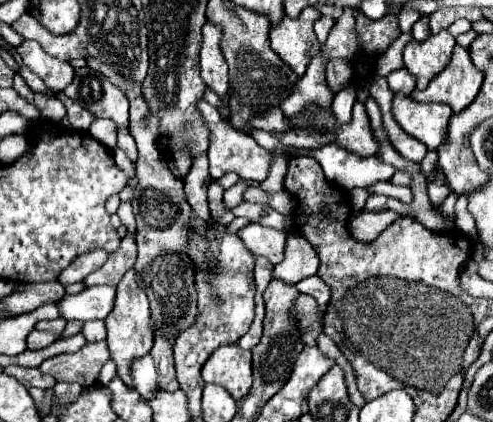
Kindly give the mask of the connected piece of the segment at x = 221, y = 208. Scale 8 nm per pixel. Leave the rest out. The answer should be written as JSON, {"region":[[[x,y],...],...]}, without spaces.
{"region":[[[217,181],[209,183],[209,209],[211,209],[211,217],[217,217],[217,221],[223,221],[223,225],[229,225],[235,215],[233,211],[227,211],[225,203],[223,203],[223,187]]]}

